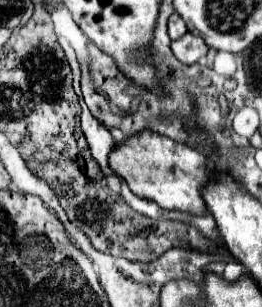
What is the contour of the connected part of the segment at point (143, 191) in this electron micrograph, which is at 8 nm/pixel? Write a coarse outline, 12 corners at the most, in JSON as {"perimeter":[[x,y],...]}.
{"perimeter":[[151,130],[131,134],[109,168],[165,210],[207,212],[207,160]]}

